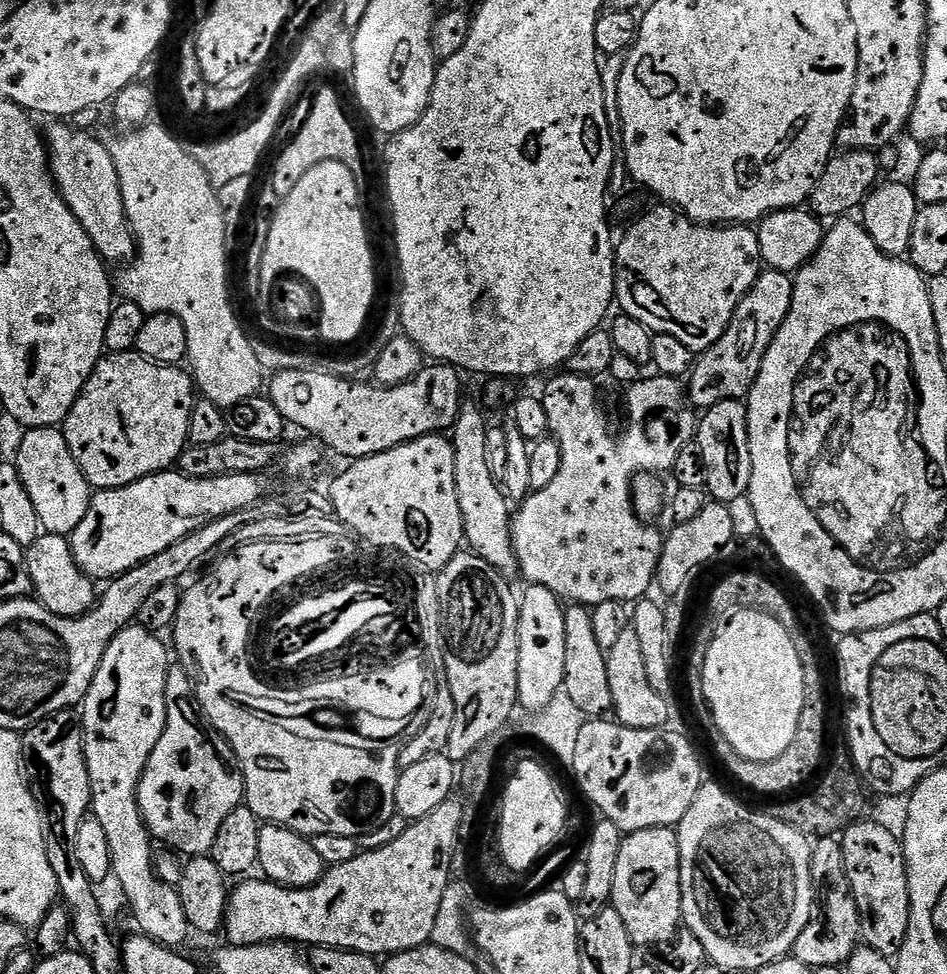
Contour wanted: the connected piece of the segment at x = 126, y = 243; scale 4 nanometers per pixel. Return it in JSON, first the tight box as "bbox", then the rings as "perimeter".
{"bbox":[46,123,136,266],"perimeter":[[[71,123],[52,124],[46,128],[52,176],[60,189],[61,198],[68,203],[74,218],[82,222],[82,230],[94,242],[96,253],[109,265],[127,266],[136,258],[136,236],[128,221],[122,202],[122,186],[108,144],[88,132],[71,128]]]}

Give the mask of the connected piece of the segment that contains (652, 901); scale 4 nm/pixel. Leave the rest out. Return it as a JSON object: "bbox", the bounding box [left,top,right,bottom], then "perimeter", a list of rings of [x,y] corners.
{"bbox":[611,828,682,949],"perimeter":[[[651,828],[625,835],[618,854],[618,870],[614,870],[611,907],[622,914],[626,934],[630,934],[637,949],[659,949],[676,939],[682,928],[680,838],[676,828]]]}

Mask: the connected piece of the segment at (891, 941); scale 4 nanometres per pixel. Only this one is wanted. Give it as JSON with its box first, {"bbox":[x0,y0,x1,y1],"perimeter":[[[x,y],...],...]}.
{"bbox":[842,820,910,958],"perimeter":[[[857,820],[855,824],[844,829],[842,843],[846,858],[846,874],[850,878],[850,890],[860,911],[860,934],[863,943],[878,950],[878,954],[895,958],[902,950],[902,942],[906,942],[906,930],[910,926],[910,890],[901,837],[897,833],[895,836],[884,822]]]}

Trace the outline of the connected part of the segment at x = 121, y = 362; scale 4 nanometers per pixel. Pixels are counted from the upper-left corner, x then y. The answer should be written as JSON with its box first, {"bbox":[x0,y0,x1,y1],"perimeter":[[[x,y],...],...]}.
{"bbox":[62,350,194,489],"perimeter":[[[135,350],[130,352],[114,352],[105,355],[99,360],[96,364],[96,369],[92,371],[90,378],[84,383],[84,389],[81,390],[79,398],[74,402],[70,414],[62,425],[62,431],[66,438],[66,446],[70,446],[70,454],[74,454],[74,462],[78,462],[82,474],[88,479],[88,483],[92,485],[93,489],[125,488],[126,485],[138,482],[155,472],[167,472],[179,461],[181,452],[184,451],[186,445],[189,443],[188,427],[190,426],[190,414],[192,413],[194,403],[194,395],[192,396],[192,388],[194,392],[194,380],[187,371],[184,373],[184,370],[180,366],[156,364],[153,360],[143,359],[140,353]]]}

